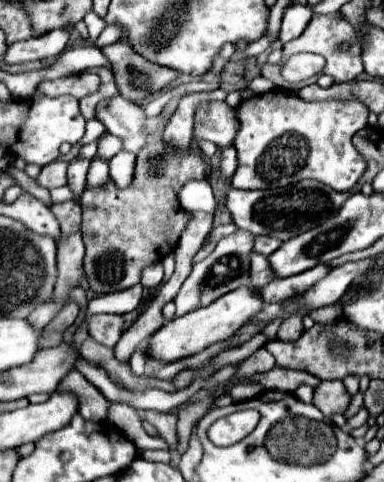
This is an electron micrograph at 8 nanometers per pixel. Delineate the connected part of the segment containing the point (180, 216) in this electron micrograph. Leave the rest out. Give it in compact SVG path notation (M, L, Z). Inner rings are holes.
M156 143L138 153L134 183L128 189L118 189L110 181L104 187L84 191L80 199L82 239L86 245L84 273L94 293L104 295L136 285L142 267L162 261L174 249L188 221L188 213L178 205L178 189L182 181L204 177L206 163L196 151L188 149L180 155L164 143Z

